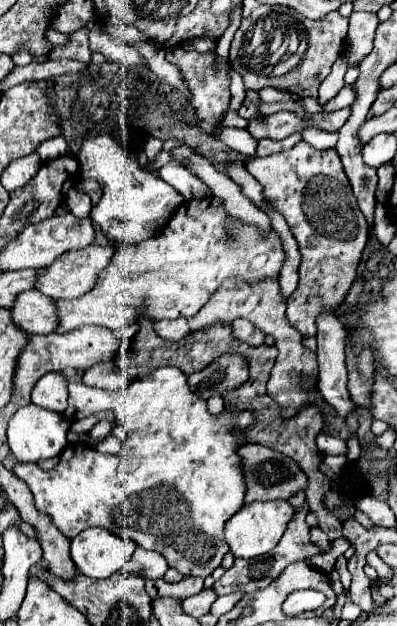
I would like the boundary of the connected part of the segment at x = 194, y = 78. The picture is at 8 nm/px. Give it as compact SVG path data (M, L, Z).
M181 46L175 49L166 50L166 60L178 65L182 71L184 81L188 83L188 89L192 93L192 105L198 111L198 119L200 119L200 129L204 133L210 133L220 125L220 117L224 115L224 111L228 109L230 103L230 71L226 63L220 63L218 67L214 67L216 61L216 51L206 51L206 53L198 53L198 51L188 51Z

